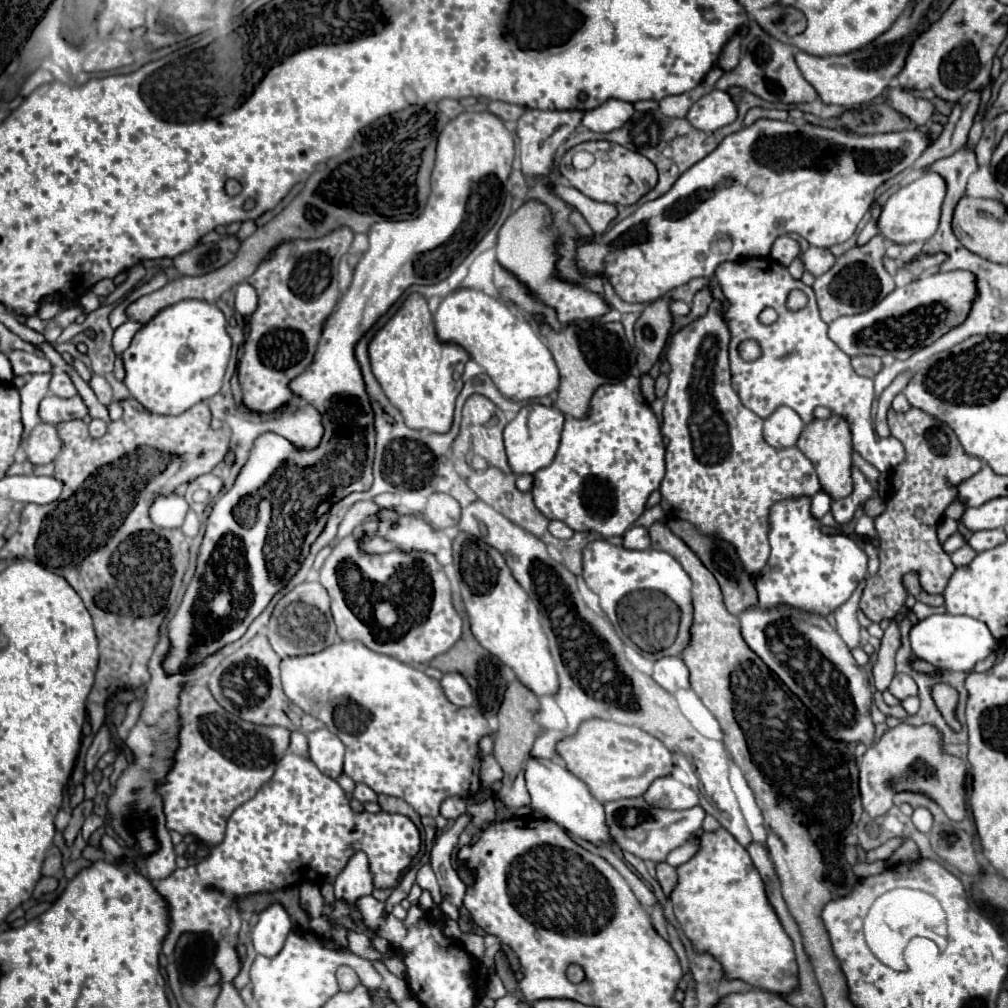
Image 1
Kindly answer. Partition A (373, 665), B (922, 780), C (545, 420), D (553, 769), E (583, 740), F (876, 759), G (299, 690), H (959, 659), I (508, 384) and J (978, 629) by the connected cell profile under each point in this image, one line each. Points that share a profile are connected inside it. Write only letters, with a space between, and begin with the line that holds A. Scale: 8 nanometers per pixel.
A G
B F
C
D
E
H J
I

